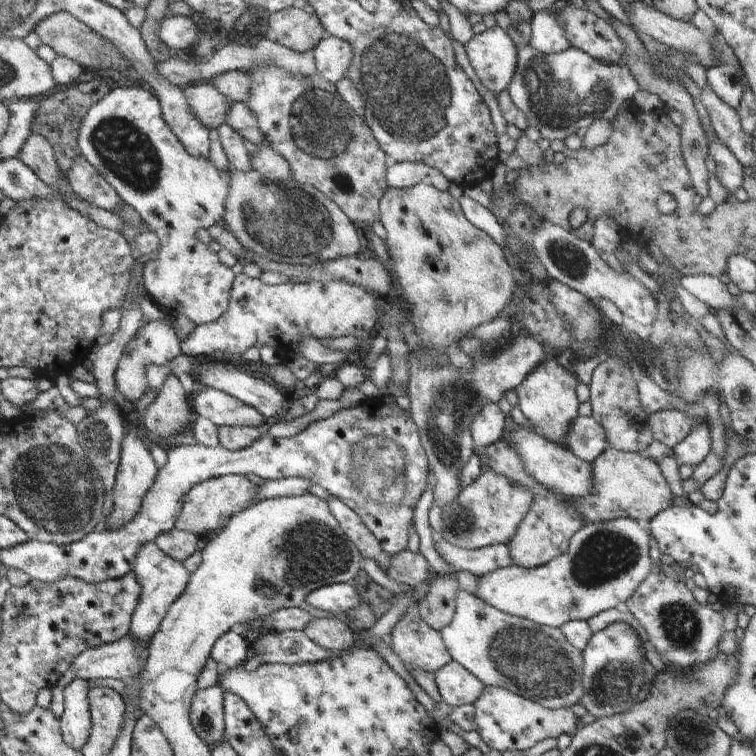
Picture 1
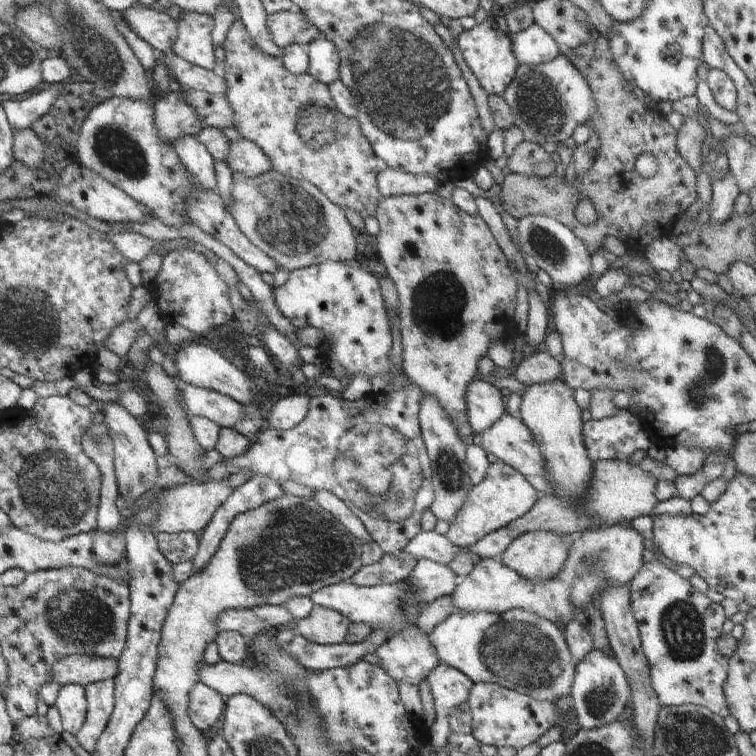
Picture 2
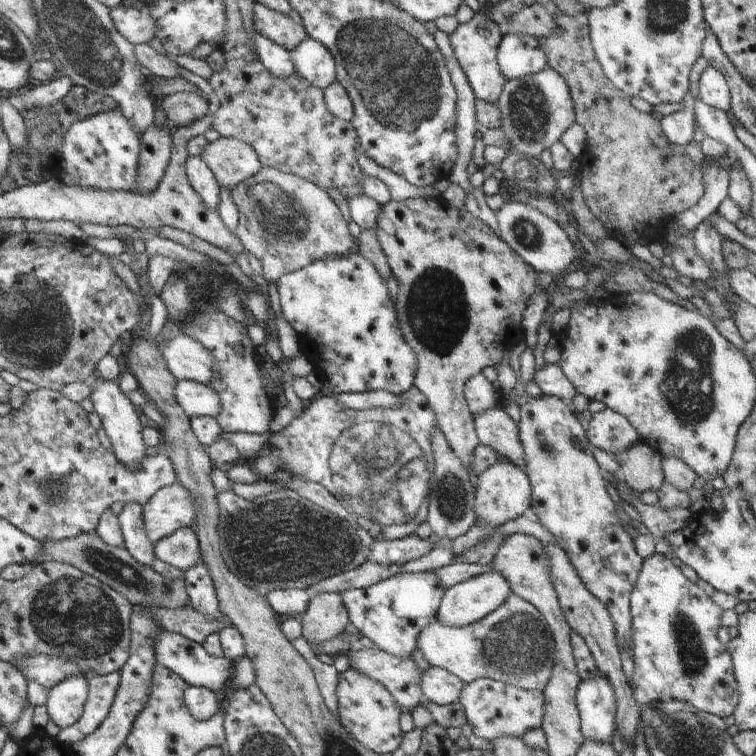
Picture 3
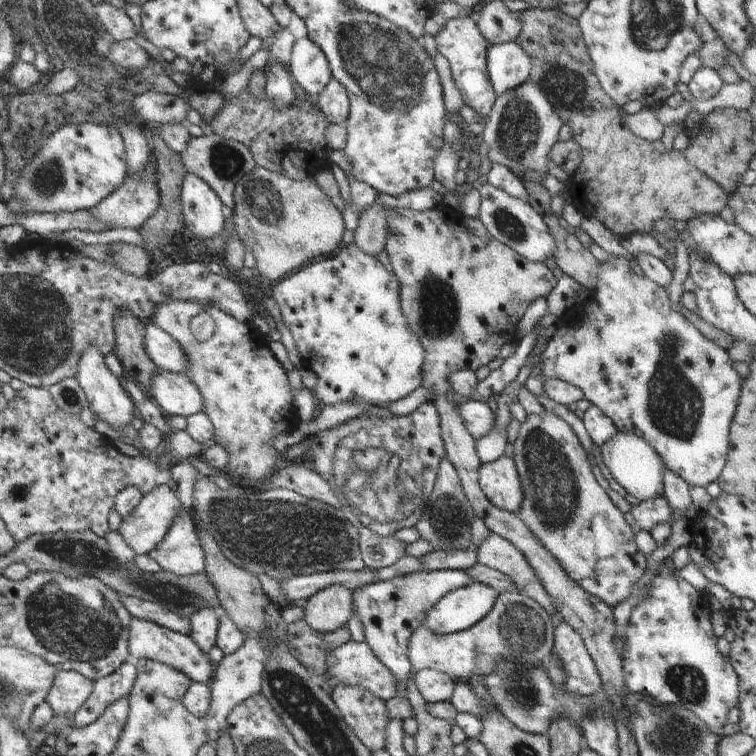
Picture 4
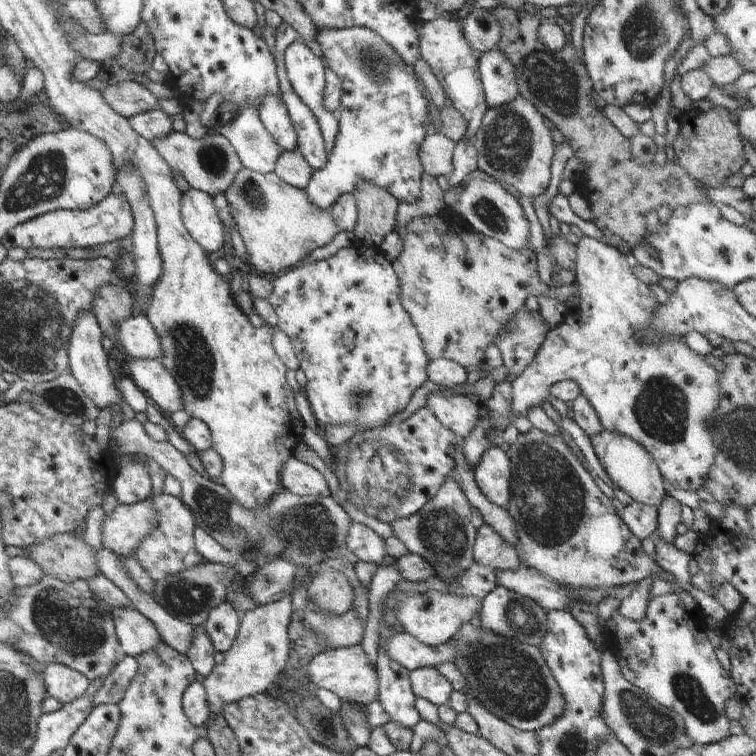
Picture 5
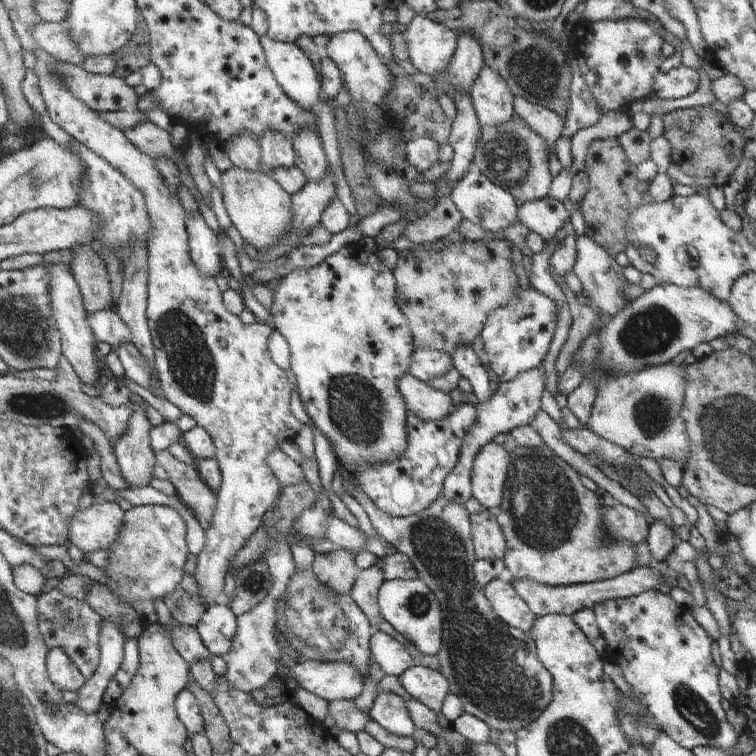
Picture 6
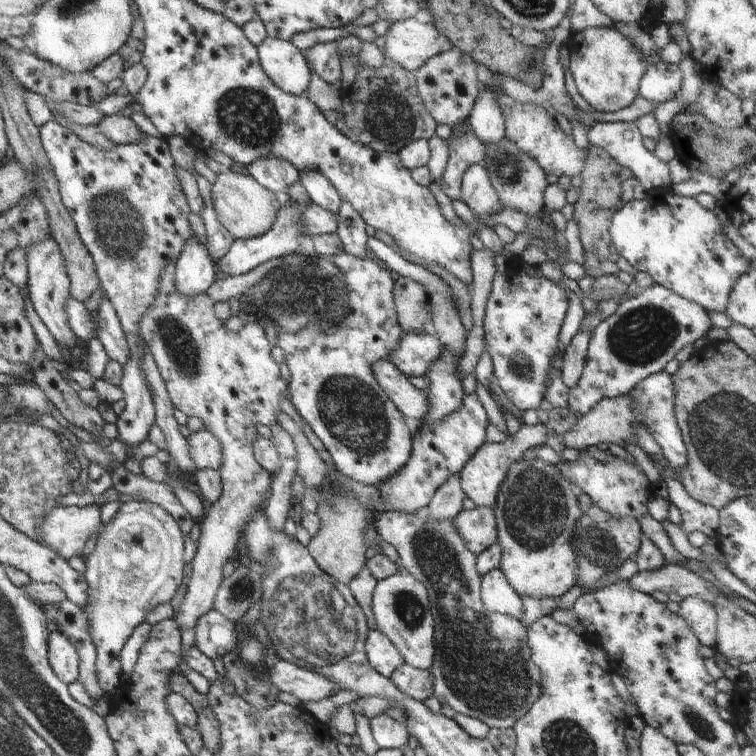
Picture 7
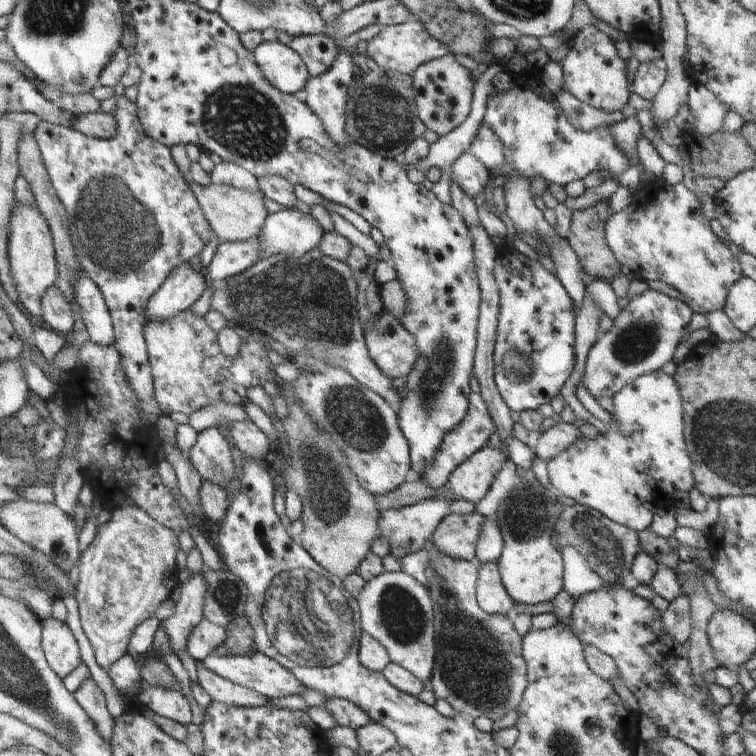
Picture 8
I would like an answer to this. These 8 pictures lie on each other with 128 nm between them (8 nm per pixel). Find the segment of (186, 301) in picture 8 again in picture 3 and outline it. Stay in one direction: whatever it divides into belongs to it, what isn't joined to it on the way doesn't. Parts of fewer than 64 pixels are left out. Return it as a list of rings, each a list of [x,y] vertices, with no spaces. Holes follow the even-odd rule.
[[[188,156],[185,164],[186,178],[200,198],[210,210],[217,210],[220,202],[220,187],[206,162],[198,156]]]

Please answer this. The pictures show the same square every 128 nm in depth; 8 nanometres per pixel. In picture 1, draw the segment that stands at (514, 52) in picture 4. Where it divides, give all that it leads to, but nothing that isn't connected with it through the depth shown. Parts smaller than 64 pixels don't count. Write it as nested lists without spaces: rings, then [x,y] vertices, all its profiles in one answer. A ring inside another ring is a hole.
[[[557,5],[549,10],[536,12],[530,18],[530,48],[539,54],[556,54],[571,48],[566,32],[556,20]]]

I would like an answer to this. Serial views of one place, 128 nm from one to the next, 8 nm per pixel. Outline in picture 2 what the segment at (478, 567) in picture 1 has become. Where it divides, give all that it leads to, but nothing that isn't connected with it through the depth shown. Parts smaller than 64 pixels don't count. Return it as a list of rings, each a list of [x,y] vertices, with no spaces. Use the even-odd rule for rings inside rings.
[[[421,531],[410,542],[406,542],[406,546],[402,548],[402,552],[405,552],[408,556],[412,556],[414,560],[429,559],[448,566],[464,550],[458,548],[458,546],[454,546],[454,544],[450,544],[450,540],[446,538],[446,535],[441,536],[435,531]]]

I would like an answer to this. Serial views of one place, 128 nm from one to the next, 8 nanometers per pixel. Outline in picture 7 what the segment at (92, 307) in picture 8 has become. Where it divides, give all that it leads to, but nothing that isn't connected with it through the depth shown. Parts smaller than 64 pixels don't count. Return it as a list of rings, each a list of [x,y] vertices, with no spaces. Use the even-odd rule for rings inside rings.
[[[106,299],[102,302],[100,309],[94,311],[93,314],[99,326],[96,337],[104,345],[109,358],[118,362],[121,367],[125,367],[131,354],[114,306]]]

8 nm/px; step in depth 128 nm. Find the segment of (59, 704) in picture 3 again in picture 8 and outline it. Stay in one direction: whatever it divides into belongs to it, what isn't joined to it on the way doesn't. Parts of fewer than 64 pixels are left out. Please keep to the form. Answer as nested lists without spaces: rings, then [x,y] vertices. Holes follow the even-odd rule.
[[[45,619],[42,629],[42,650],[50,668],[61,678],[66,678],[78,664],[80,649],[66,622]]]

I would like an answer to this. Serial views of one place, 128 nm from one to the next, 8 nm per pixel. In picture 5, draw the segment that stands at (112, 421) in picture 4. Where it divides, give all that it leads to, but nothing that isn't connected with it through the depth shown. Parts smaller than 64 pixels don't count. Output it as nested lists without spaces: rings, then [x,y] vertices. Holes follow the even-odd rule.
[[[90,313],[81,314],[77,318],[77,323],[73,327],[72,334],[69,338],[69,347],[67,354],[69,356],[69,372],[74,375],[86,396],[96,404],[101,410],[110,406],[119,410],[120,402],[122,402],[121,394],[117,389],[113,372],[108,367],[108,360],[111,357],[110,352],[106,352],[102,347],[103,332],[96,320],[96,317]]]

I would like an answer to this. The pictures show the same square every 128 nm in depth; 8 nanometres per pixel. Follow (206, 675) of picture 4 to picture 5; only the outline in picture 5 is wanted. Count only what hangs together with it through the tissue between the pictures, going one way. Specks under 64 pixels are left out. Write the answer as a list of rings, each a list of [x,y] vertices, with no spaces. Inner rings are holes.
[[[113,607],[111,615],[122,655],[136,658],[153,651],[163,642],[154,623],[136,609]]]

